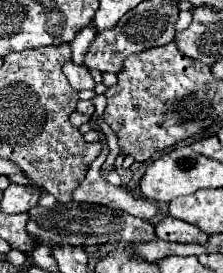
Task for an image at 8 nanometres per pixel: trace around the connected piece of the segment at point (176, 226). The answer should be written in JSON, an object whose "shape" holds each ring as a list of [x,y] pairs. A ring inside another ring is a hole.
{"shape":[[[165,216],[155,224],[155,234],[157,238],[169,242],[207,242],[207,234],[203,234],[197,226],[171,216]]]}

